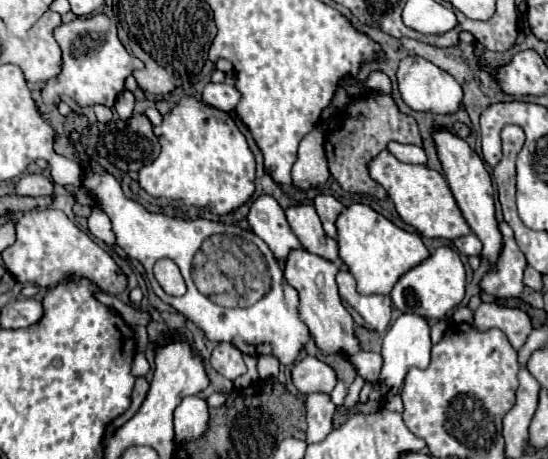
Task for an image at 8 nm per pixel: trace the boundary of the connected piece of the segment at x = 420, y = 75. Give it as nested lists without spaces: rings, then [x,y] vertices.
[[[407,56],[401,60],[399,70],[397,70],[397,84],[399,84],[399,92],[405,104],[417,112],[451,114],[451,112],[457,112],[457,108],[461,106],[463,92],[461,92],[459,82],[451,74],[447,74],[445,70],[441,70],[439,66],[435,66],[433,62],[421,56]]]

